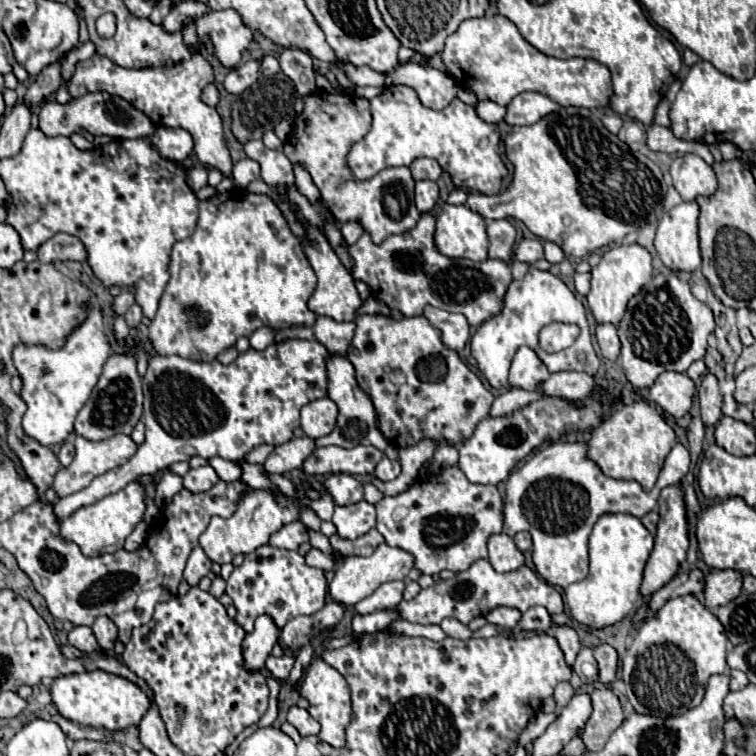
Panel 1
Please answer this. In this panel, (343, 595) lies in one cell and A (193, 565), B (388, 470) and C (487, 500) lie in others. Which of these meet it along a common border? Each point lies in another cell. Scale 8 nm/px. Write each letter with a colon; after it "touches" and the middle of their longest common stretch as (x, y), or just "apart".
A: apart
B: apart
C: touches (403, 550)

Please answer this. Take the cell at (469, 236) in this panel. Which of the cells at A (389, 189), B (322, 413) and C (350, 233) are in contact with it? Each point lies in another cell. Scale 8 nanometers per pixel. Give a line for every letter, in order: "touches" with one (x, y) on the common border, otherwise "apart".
A: apart
B: apart
C: apart

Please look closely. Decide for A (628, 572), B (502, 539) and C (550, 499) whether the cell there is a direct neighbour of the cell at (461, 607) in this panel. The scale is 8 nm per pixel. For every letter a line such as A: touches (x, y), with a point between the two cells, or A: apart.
A: touches (563, 601)
B: touches (502, 571)
C: touches (547, 582)

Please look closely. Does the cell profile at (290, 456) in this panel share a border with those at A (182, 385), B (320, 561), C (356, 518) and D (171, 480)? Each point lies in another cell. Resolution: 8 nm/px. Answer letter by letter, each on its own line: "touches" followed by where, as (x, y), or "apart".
A: touches (285, 441)
B: apart
C: apart
D: apart

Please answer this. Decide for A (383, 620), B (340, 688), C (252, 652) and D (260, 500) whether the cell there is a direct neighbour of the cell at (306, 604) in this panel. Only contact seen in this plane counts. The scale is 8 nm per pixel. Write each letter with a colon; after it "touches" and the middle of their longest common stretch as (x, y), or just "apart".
A: apart
B: apart
C: touches (271, 620)
D: touches (257, 548)

